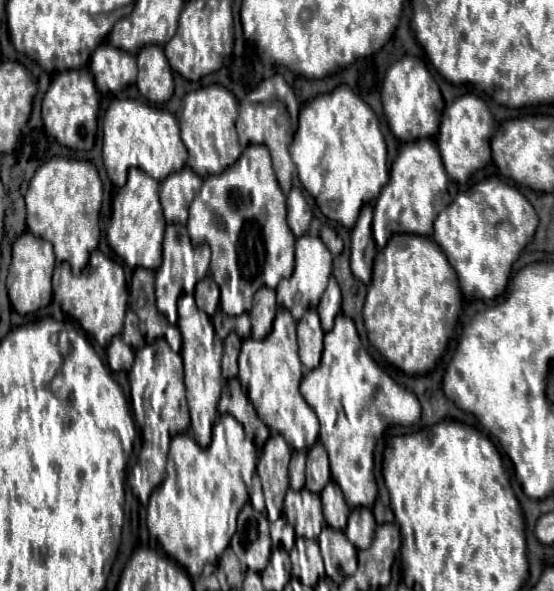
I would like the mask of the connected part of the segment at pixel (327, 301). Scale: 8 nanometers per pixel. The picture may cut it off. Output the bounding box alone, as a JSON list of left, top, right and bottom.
[317,276,341,332]

